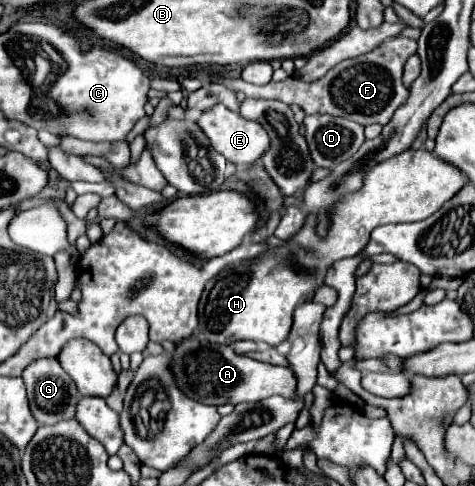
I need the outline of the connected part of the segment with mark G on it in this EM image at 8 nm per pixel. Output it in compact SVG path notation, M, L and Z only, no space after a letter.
M46 357L46 359L34 361L32 365L28 365L24 369L22 379L28 389L30 411L32 411L34 419L38 421L38 425L56 425L58 421L74 419L76 405L82 395L78 393L78 389L74 389L74 381L70 381L70 377L66 377L66 371L62 369L62 365L58 365L56 357Z

